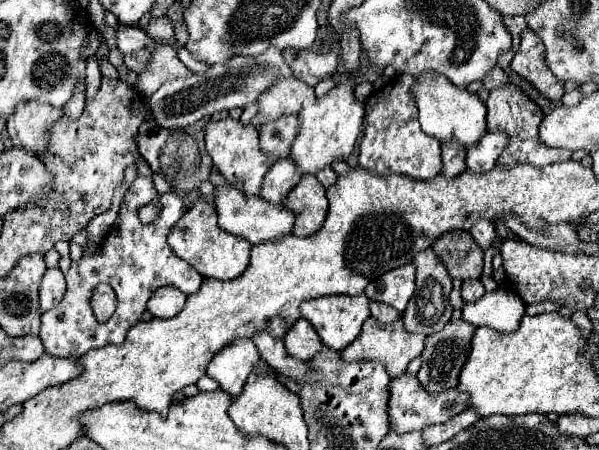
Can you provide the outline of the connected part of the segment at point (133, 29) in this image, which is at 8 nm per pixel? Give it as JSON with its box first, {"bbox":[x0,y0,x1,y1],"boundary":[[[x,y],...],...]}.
{"bbox":[115,24,153,54],"boundary":[[[119,24],[115,30],[115,38],[117,38],[117,48],[121,50],[121,54],[131,54],[131,52],[153,46],[153,40],[139,26],[121,26]]]}

